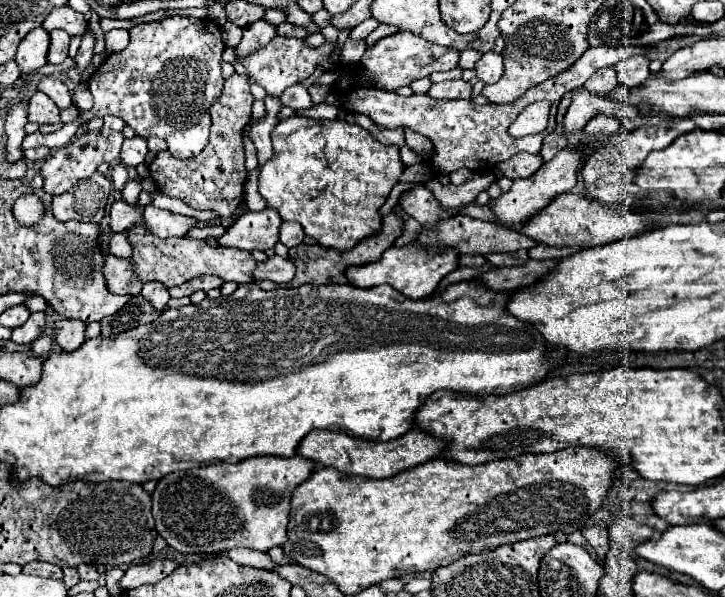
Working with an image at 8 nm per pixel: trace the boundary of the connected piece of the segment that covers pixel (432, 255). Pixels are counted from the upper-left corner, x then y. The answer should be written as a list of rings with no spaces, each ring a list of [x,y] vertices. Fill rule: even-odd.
[[[408,244],[402,248],[390,246],[378,262],[358,266],[358,268],[348,268],[346,276],[358,288],[372,288],[372,286],[380,286],[380,284],[390,284],[394,290],[398,290],[406,298],[420,300],[420,298],[428,298],[436,290],[440,280],[458,268],[458,256],[460,254],[456,248],[446,248],[442,252],[434,252],[422,244]]]

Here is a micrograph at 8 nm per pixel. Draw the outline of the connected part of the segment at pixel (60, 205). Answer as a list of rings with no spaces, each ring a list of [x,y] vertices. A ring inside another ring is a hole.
[[[92,174],[80,180],[70,192],[56,196],[52,200],[52,214],[58,222],[92,222],[100,224],[106,214],[106,204],[110,198],[110,180],[102,174]]]

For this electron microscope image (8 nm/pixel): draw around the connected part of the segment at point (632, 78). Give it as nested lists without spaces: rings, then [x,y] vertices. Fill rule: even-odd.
[[[630,56],[618,62],[616,72],[618,72],[620,84],[624,84],[626,88],[636,88],[638,84],[644,84],[644,80],[650,76],[648,62],[650,60],[646,56]]]

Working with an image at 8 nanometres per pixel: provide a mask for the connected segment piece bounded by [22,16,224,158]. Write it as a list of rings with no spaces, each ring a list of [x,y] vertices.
[[[174,16],[174,18],[164,18],[164,20],[156,20],[156,22],[148,22],[148,24],[138,24],[130,30],[130,44],[120,52],[108,54],[106,60],[102,62],[102,66],[88,80],[88,88],[94,96],[92,108],[86,112],[80,112],[80,116],[74,122],[64,124],[56,132],[26,134],[24,142],[22,142],[22,150],[36,148],[36,146],[62,148],[64,144],[70,142],[70,138],[74,138],[74,134],[78,132],[78,128],[84,122],[112,114],[112,116],[122,118],[138,136],[144,136],[144,138],[158,136],[158,138],[166,140],[168,152],[174,158],[192,158],[198,152],[202,152],[202,148],[208,144],[208,132],[210,132],[210,114],[208,112],[210,112],[210,106],[222,94],[222,86],[224,86],[222,66],[220,66],[222,52],[224,52],[222,30],[216,22],[212,22],[208,18],[198,20],[198,18]]]

